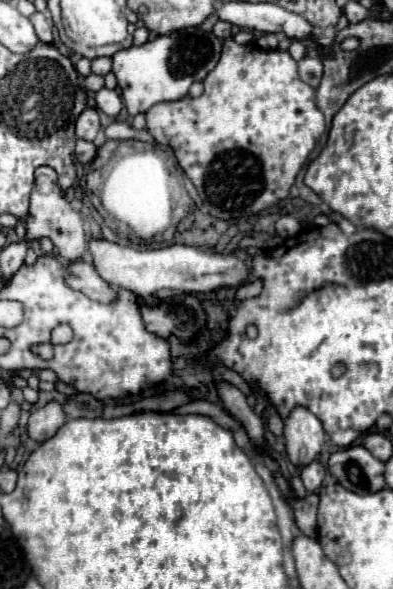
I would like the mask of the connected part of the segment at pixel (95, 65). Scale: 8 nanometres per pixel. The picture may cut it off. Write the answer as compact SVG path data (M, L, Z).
M101 56L101 58L93 58L93 60L91 60L91 72L93 72L93 74L105 76L109 70L111 70L111 58Z

